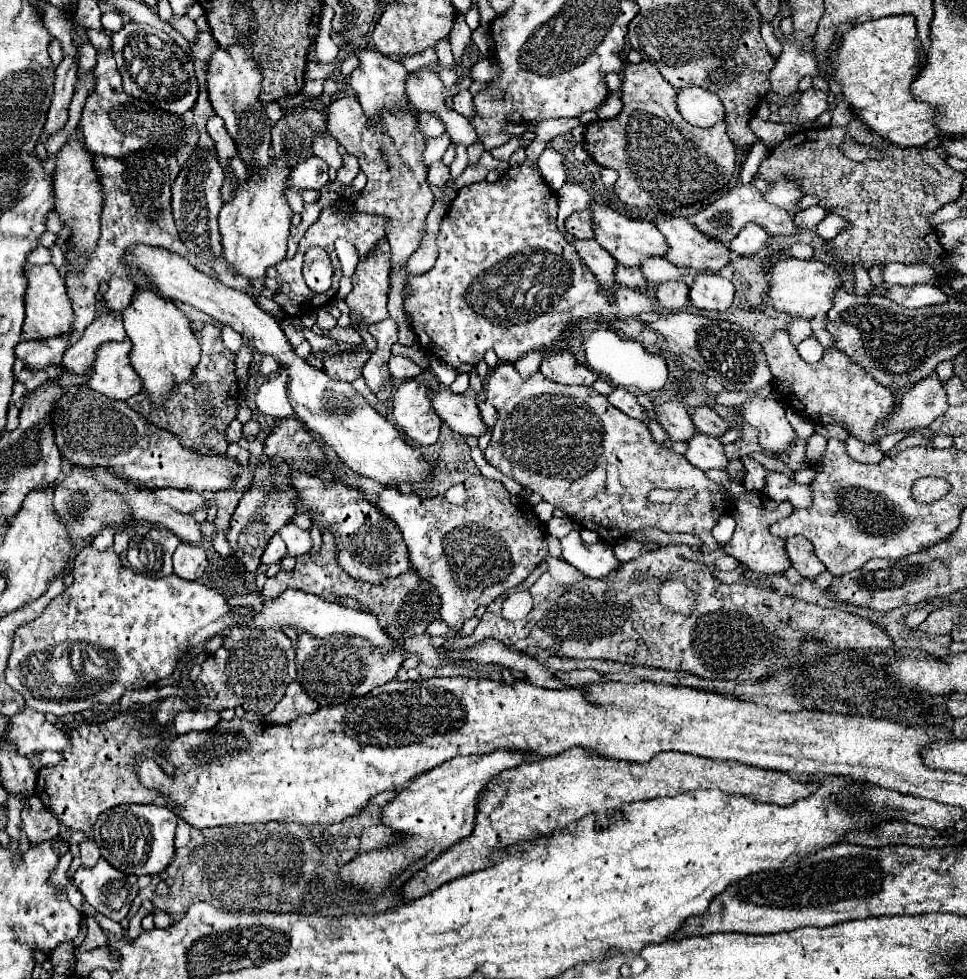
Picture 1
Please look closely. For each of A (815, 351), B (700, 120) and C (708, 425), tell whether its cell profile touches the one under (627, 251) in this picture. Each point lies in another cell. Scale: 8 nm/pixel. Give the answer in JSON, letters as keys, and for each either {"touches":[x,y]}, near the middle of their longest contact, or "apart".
{"A":"apart","B":"apart","C":"apart"}

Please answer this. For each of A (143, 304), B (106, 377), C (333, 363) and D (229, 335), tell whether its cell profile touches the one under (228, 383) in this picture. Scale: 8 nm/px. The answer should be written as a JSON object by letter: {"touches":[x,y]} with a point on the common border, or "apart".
{"A":{"touches":[180,383]},"B":{"touches":[133,394]},"C":"apart","D":{"touches":[224,343]}}

